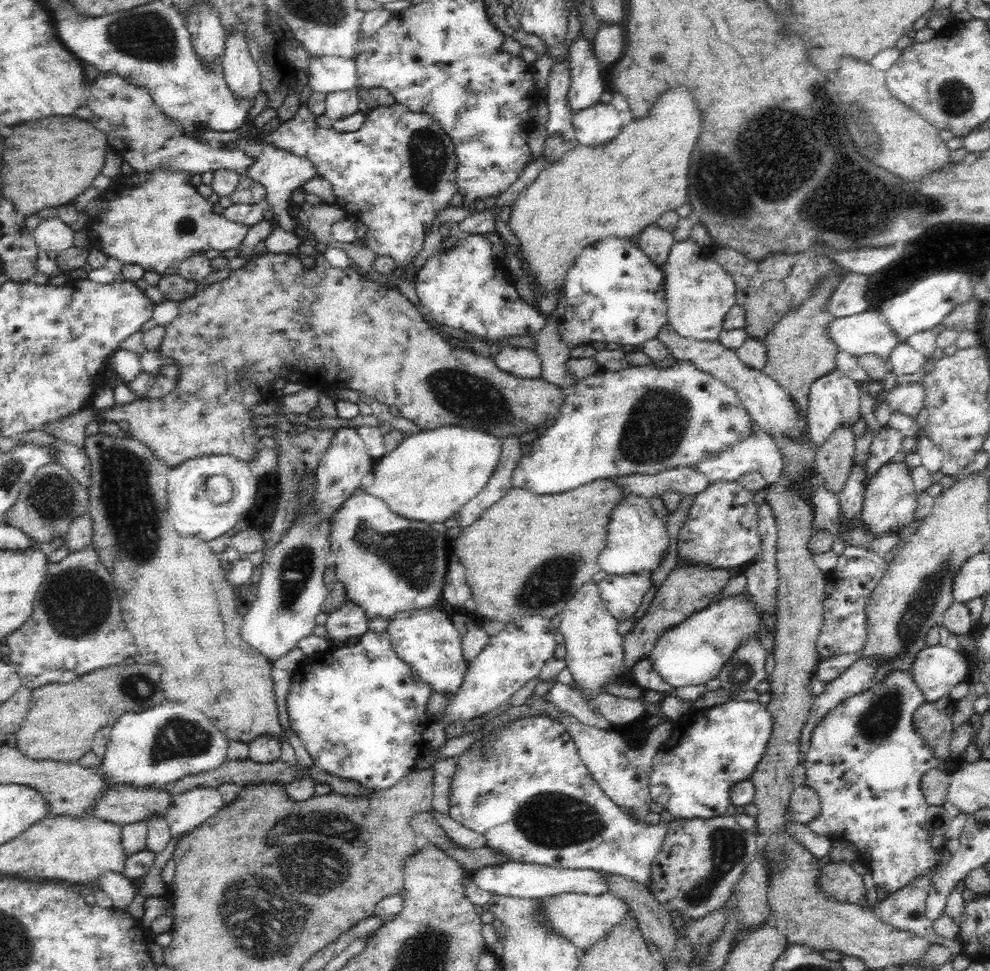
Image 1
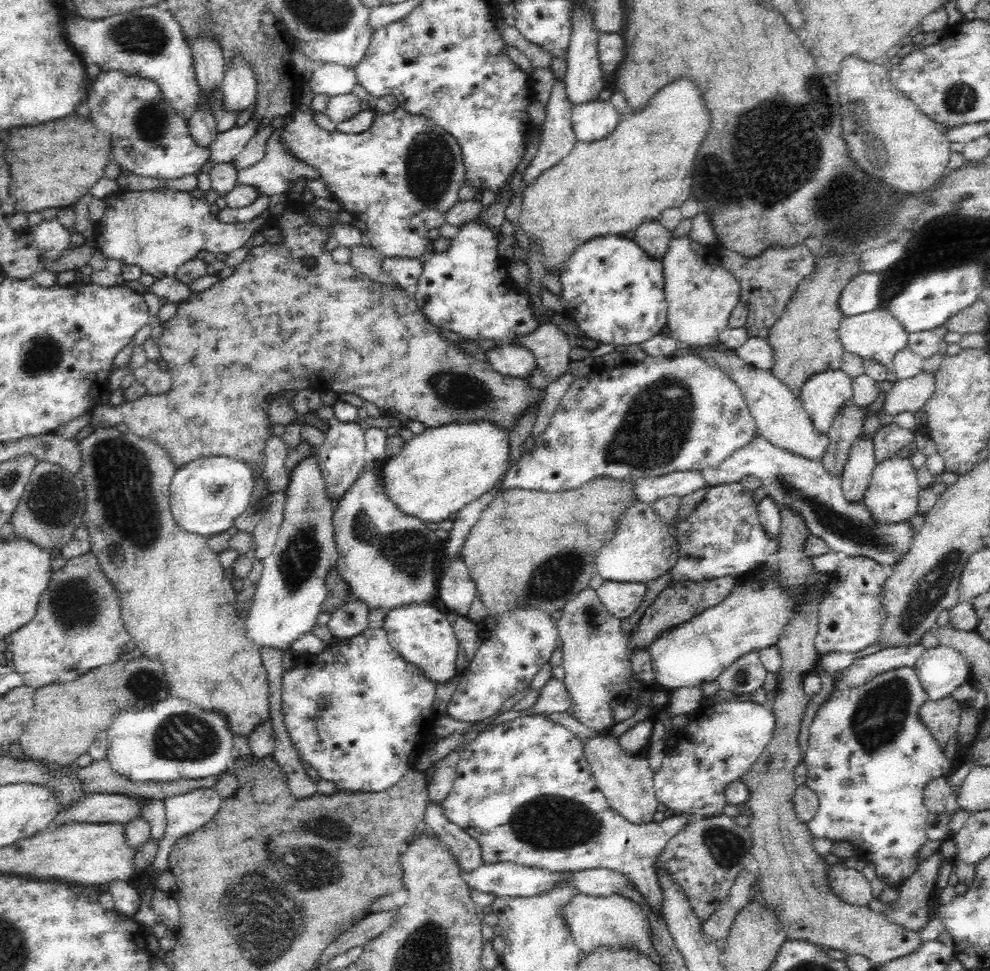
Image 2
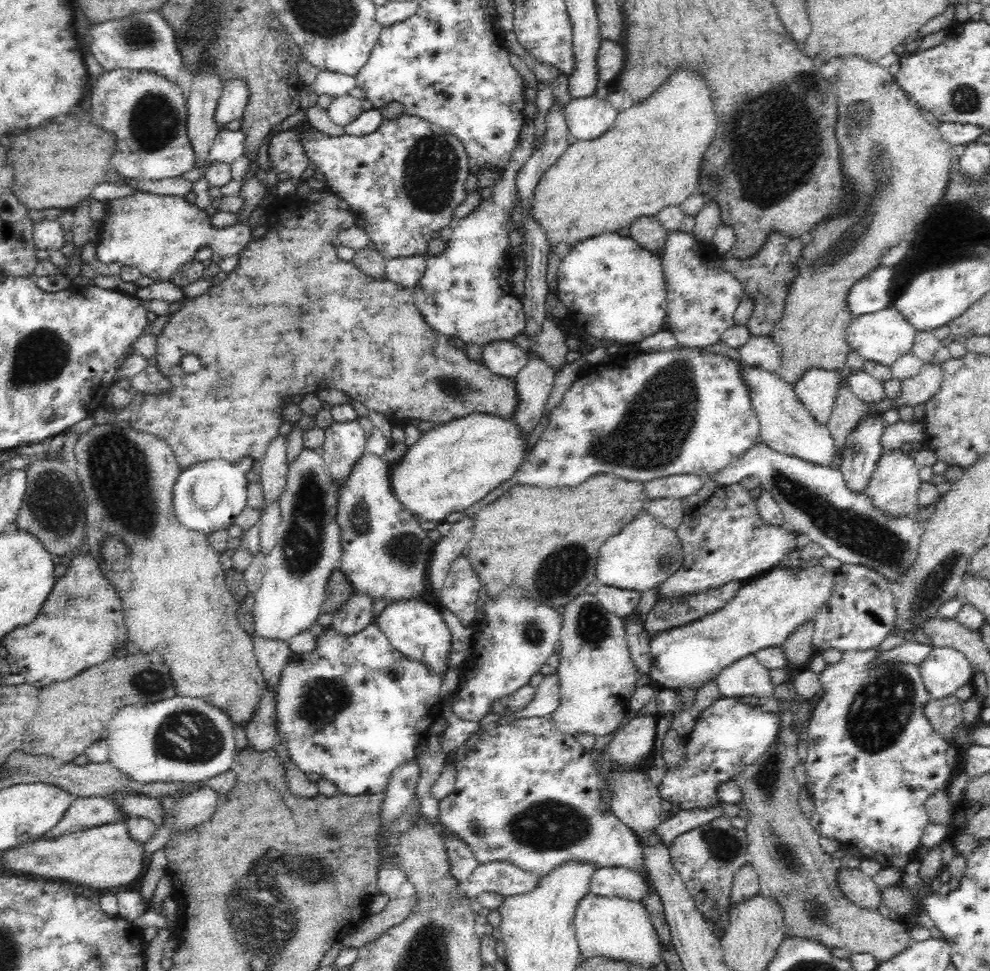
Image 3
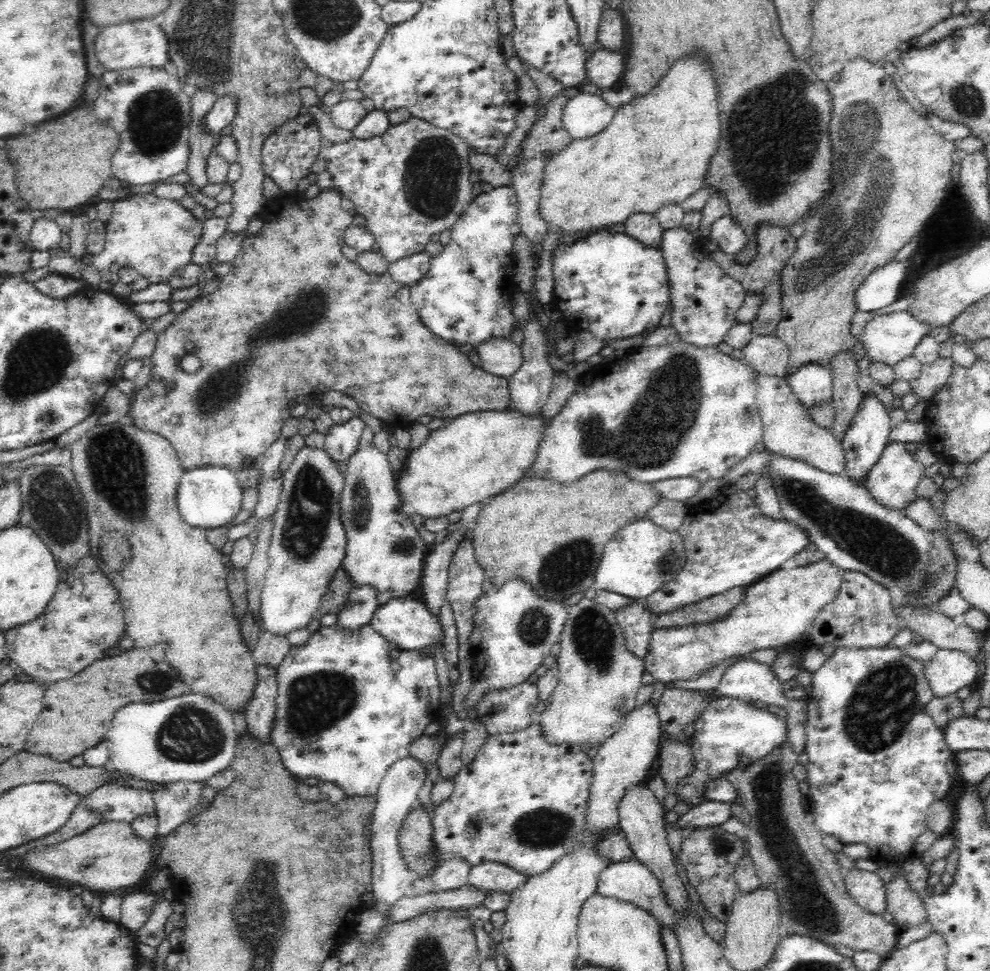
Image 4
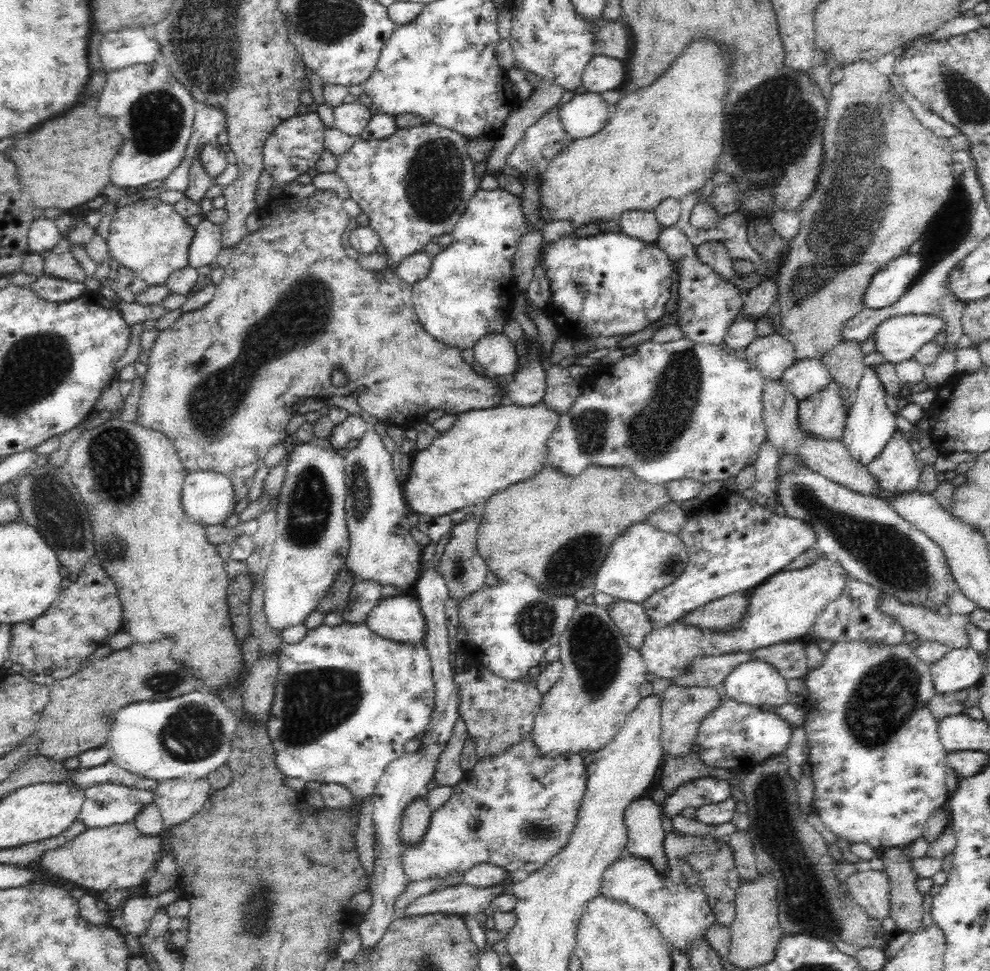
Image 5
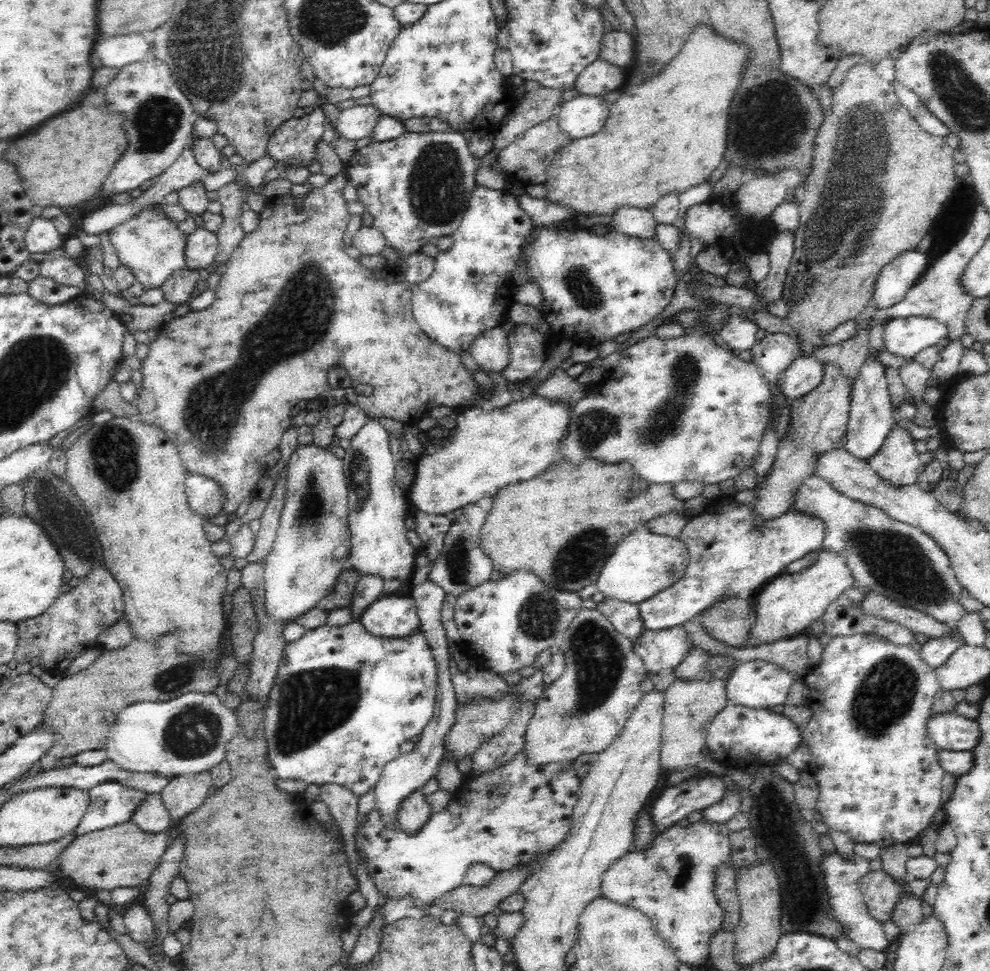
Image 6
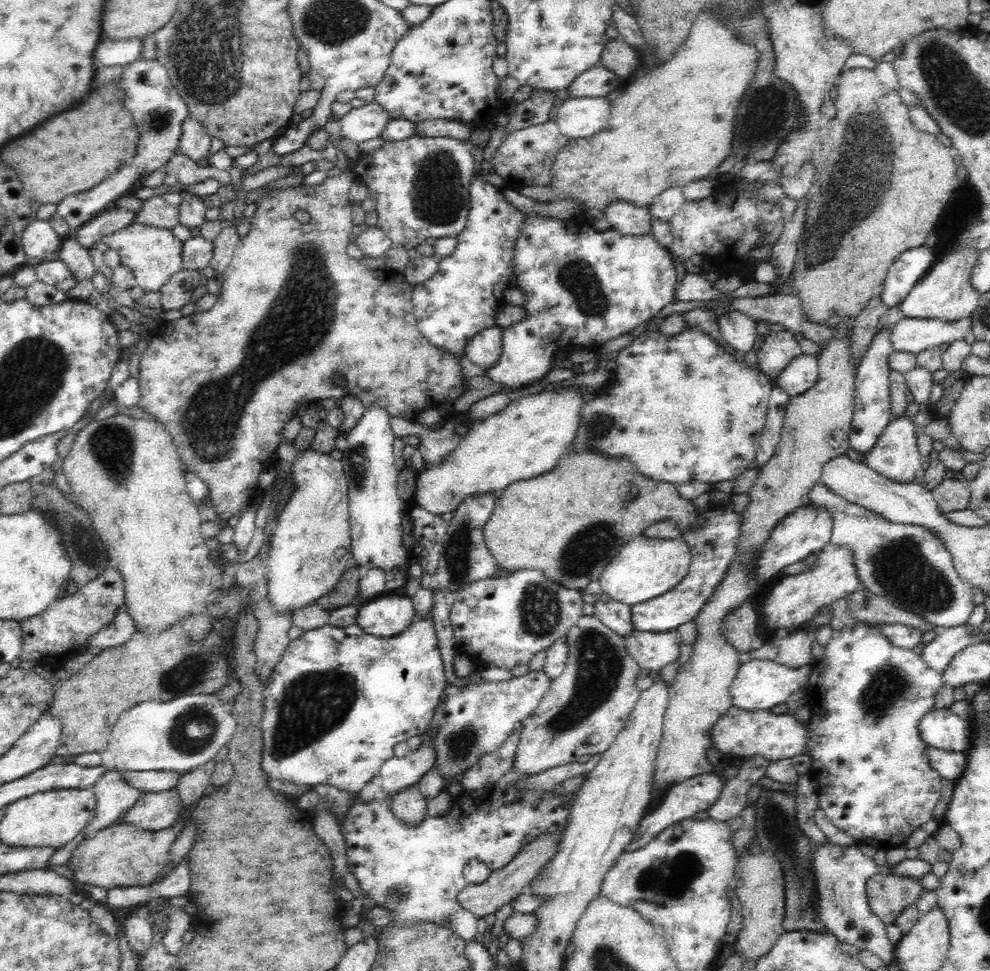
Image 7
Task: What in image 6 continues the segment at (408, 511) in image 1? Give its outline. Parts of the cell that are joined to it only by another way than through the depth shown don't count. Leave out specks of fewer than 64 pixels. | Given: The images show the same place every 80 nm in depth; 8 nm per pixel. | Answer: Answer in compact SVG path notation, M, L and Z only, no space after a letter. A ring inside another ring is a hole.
M538 395L518 398L504 408L480 410L476 406L457 411L456 426L434 451L423 452L414 460L416 472L407 498L413 509L433 515L459 512L466 505L488 501L505 486L527 481L542 474L557 461L560 440L568 432L571 408L564 401L552 401Z

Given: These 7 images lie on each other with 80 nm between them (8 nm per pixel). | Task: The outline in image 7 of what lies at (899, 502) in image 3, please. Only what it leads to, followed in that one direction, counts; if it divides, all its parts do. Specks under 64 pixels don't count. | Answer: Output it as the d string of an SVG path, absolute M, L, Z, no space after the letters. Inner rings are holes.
M906 414L893 418L883 433L877 438L876 444L865 454L865 463L886 478L901 483L912 483L916 470L921 467L923 456L918 449L917 432L919 428L912 423Z

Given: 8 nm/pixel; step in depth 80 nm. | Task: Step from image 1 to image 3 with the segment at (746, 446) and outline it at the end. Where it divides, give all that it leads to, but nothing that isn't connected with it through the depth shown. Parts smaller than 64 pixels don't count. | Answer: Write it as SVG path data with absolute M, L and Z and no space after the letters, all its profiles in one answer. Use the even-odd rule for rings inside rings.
M759 441L742 456L734 458L724 470L708 474L707 478L722 486L739 483L746 477L756 477L761 487L772 493L790 530L804 533L810 541L819 544L827 556L839 560L841 564L867 566L884 576L886 581L896 583L916 562L926 521L919 522L916 512L894 517L876 508L864 491L858 493L848 489L839 468L812 464L776 452Z

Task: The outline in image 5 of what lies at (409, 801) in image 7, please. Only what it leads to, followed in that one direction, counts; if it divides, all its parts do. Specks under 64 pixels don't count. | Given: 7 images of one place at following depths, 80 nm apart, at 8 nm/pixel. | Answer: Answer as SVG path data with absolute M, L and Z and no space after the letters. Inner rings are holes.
M422 796L408 803L402 815L399 832L401 840L406 842L407 846L414 846L414 843L420 842L428 828L432 813L433 811L430 810L427 801L424 801Z

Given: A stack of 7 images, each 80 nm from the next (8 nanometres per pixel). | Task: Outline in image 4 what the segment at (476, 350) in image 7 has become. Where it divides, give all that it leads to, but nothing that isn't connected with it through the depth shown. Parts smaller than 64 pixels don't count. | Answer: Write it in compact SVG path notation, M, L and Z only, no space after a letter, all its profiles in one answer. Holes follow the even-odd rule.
M493 337L476 346L482 369L493 376L510 378L524 362L521 346L507 337Z

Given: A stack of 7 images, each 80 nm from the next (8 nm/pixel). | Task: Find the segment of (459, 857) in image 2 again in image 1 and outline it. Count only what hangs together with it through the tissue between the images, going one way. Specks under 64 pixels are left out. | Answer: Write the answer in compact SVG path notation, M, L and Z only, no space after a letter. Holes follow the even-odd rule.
M432 808L431 815L435 823L446 831L451 842L457 844L460 849L464 849L464 851L474 851L476 849L478 851L485 846L486 841L484 836L470 830L466 826L462 826L448 815L448 813L442 813Z

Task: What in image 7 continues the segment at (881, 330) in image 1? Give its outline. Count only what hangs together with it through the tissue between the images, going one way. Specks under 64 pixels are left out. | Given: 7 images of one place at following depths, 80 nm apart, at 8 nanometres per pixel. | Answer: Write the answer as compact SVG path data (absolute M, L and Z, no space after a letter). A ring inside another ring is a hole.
M970 316L956 322L904 317L890 327L890 339L892 349L916 355L930 347L950 344L954 340L964 340L970 332L972 332Z

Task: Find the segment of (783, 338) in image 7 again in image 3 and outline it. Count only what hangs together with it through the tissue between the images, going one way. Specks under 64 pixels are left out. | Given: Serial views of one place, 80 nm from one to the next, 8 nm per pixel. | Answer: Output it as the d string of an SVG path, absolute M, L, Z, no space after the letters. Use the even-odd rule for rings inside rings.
M751 336L746 344L737 348L740 359L746 367L764 370L778 375L781 368L782 355L780 345L769 336Z

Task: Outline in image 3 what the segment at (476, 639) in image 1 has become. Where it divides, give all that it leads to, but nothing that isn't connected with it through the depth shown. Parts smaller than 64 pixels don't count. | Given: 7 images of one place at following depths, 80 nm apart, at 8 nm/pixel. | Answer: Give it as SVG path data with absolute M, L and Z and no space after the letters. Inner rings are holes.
M445 607L440 609L440 612L452 635L452 650L450 650L448 664L451 668L462 668L464 660L470 658L473 653L472 630L464 629L458 618Z

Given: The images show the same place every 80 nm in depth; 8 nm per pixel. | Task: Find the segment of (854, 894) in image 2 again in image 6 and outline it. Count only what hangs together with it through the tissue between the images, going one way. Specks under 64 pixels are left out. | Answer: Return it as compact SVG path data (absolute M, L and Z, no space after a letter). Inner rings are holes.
M870 871L858 880L862 899L868 907L868 913L880 922L888 922L902 894L923 897L930 886L930 878L920 879L909 876L900 883L884 871Z

